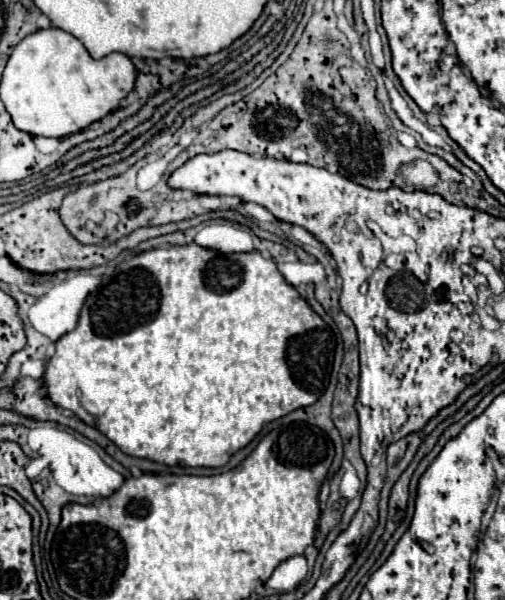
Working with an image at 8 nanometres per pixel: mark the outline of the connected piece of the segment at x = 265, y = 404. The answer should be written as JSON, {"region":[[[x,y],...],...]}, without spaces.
{"region":[[[198,244],[154,248],[140,252],[138,256],[120,262],[110,276],[104,276],[96,292],[86,298],[78,326],[56,342],[54,356],[46,362],[44,384],[50,392],[50,400],[60,408],[72,410],[82,422],[98,428],[108,440],[112,440],[124,454],[146,458],[154,462],[164,462],[168,466],[192,466],[192,468],[220,468],[242,448],[246,448],[256,434],[272,420],[278,420],[292,410],[314,404],[328,388],[332,362],[334,362],[336,338],[330,326],[308,306],[308,302],[290,286],[278,270],[272,258],[260,252],[242,254],[222,254],[218,250],[208,250]]]}

